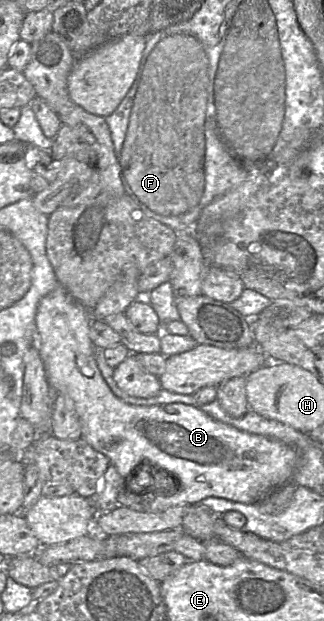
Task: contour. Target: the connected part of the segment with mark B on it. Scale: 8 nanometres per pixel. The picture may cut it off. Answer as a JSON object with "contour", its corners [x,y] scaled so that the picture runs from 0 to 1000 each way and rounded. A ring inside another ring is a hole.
{"contour":[[[182,459],[136,477],[111,506],[120,535],[120,572],[157,628],[210,638],[228,649],[250,681],[253,707],[296,726],[321,731],[392,773],[438,758],[444,750],[475,750],[488,765],[503,763],[500,786],[472,784],[441,795],[414,795],[383,783],[361,800],[367,815],[432,824],[497,824],[528,816],[617,812],[642,800],[688,802],[753,812],[787,812],[818,804],[840,791],[892,775],[917,749],[914,726],[880,713],[830,704],[741,694],[691,683],[627,663],[614,655],[562,649],[472,654],[426,654],[386,649],[358,639],[302,593],[296,559],[278,544],[281,499],[219,480]]]}

